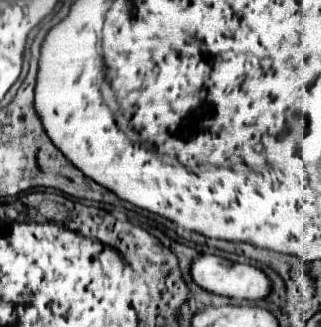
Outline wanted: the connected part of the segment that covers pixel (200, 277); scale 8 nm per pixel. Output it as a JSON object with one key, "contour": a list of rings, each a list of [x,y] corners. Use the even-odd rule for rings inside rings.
{"contour":[[[203,254],[191,264],[193,280],[219,296],[233,300],[265,300],[271,294],[271,280],[255,266],[235,264],[221,256]]]}

